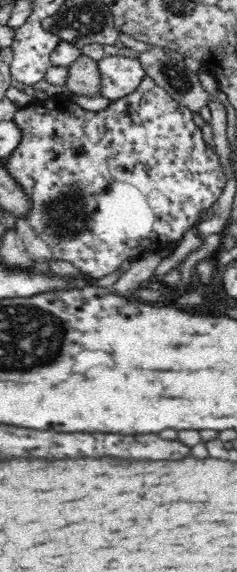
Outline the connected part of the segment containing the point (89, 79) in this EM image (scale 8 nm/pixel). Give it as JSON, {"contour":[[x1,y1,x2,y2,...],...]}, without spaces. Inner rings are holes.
{"contour":[[81,54,75,62,67,66,68,80,65,87,49,85,47,81,41,80,36,84,30,85,35,91,41,90,50,97,57,94,84,95,95,97,99,93,101,80,97,61,91,60,85,54]]}

